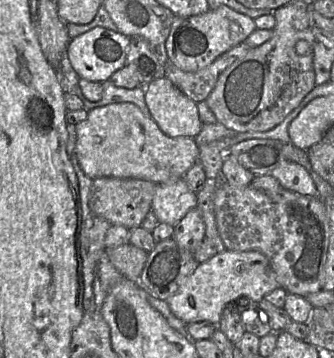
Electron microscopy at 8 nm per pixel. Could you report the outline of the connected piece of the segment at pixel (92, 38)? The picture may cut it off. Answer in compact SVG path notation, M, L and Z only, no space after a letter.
M98 26L71 39L67 53L80 78L104 82L126 64L129 44L128 36Z

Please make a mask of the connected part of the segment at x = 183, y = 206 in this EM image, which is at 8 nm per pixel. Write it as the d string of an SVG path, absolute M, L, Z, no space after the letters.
M183 178L172 183L156 183L151 209L159 223L175 226L190 210L197 207L197 193L193 192Z

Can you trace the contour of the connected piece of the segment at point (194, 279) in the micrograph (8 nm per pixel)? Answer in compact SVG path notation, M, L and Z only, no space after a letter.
M225 250L197 264L177 292L166 301L172 313L185 324L208 321L218 325L224 309L233 306L239 298L246 297L259 303L267 293L277 288L276 274L261 252Z

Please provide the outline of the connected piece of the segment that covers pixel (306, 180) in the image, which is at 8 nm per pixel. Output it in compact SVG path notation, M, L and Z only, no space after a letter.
M282 162L270 174L288 191L317 197L318 190L305 167L294 162Z

